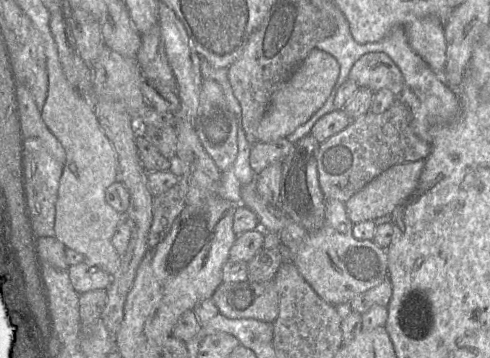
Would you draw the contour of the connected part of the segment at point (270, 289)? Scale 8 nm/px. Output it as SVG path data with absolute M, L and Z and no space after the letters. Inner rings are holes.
M274 280L221 283L212 295L219 314L228 319L257 319L273 323L279 313Z

